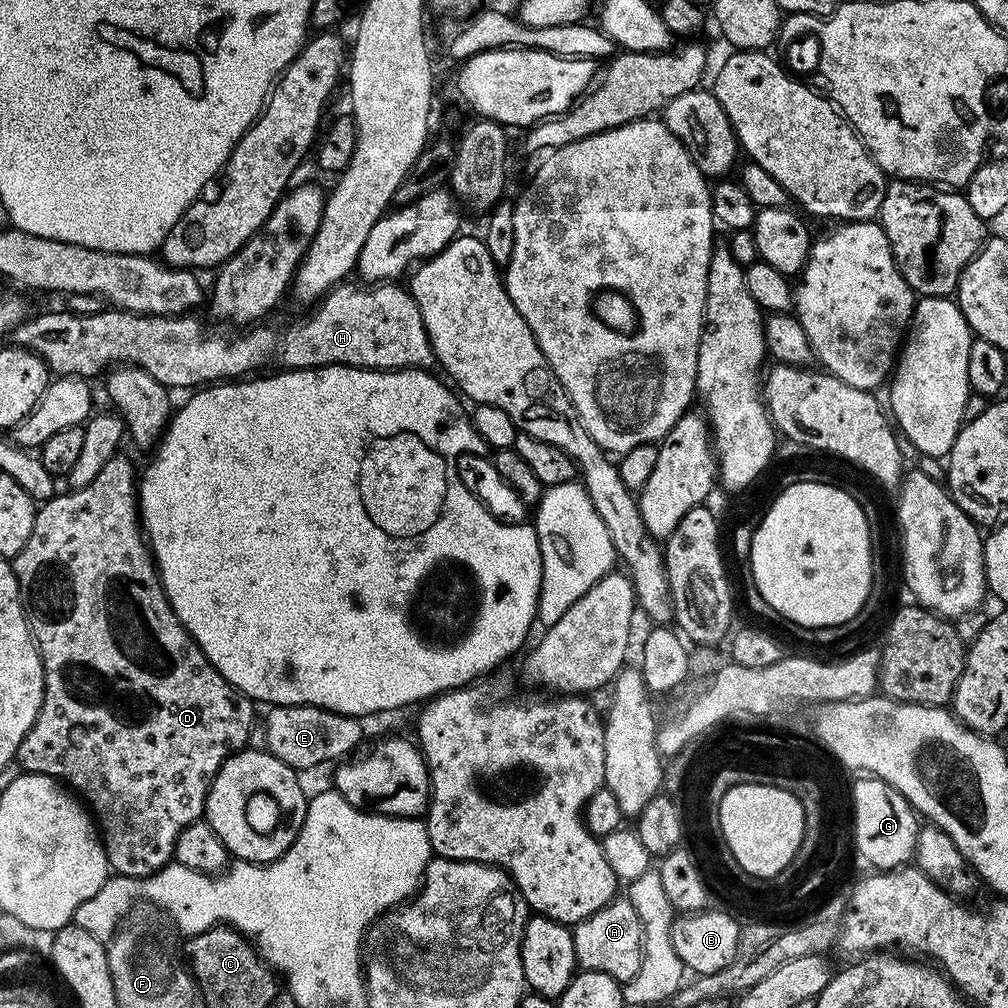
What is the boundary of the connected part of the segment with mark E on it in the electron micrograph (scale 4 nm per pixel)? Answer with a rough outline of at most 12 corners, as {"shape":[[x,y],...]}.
{"shape":[[309,704],[263,713],[266,751],[303,770],[351,757],[359,719]]}

